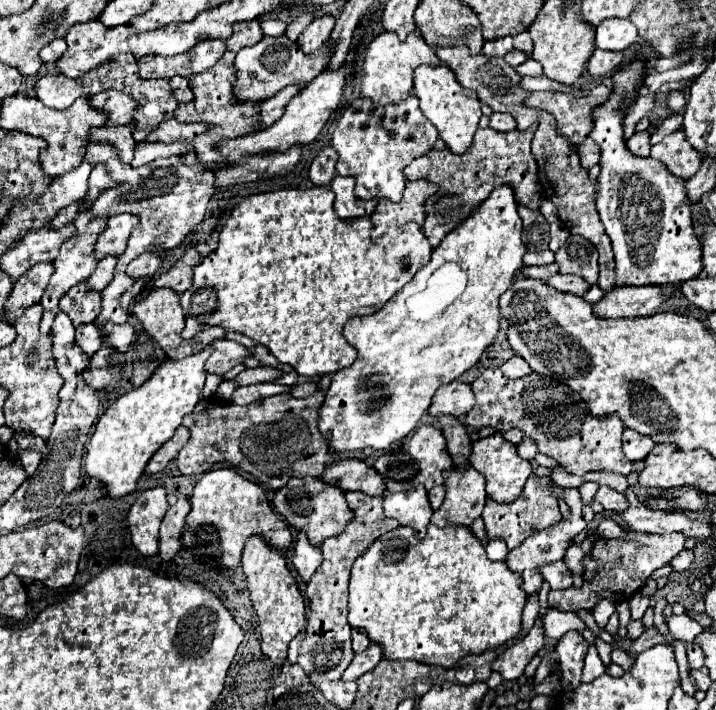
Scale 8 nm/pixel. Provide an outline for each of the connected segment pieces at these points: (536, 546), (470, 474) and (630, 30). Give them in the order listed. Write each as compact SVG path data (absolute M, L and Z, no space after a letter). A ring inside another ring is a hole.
M552 480L548 482L548 488L552 490L552 494L556 498L562 498L566 500L566 504L570 506L572 515L563 518L557 525L552 526L544 532L538 532L538 536L530 536L528 540L524 540L524 544L520 544L520 548L514 548L508 556L506 556L506 564L512 572L518 572L522 578L524 578L524 590L530 594L530 592L536 592L540 590L542 586L542 572L540 572L540 564L550 564L550 562L556 562L556 560L562 560L566 548L568 548L568 542L580 534L584 530L584 518L582 518L582 498L578 494L576 488L560 488L556 486Z
M466 464L446 470L444 478L446 498L442 506L432 514L432 524L440 528L450 524L470 526L482 514L486 502L484 476L472 468L472 464Z
M608 18L596 28L596 46L602 50L626 50L636 40L638 30L630 18Z

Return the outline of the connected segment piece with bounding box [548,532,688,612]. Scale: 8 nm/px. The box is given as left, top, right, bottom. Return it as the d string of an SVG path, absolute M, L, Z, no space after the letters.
M630 532L622 540L606 540L598 538L592 544L592 550L584 558L584 584L580 590L568 588L568 590L550 590L548 594L548 604L560 610L578 610L586 608L592 610L598 600L608 598L612 602L622 602L628 600L628 596L636 594L648 576L660 568L670 564L670 560L684 550L686 536L682 532L672 532L672 534L642 534L642 532Z

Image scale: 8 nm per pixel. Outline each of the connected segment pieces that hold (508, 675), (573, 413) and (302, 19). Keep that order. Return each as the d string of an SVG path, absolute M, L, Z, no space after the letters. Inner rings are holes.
M538 616L532 630L520 638L514 646L510 646L496 662L494 662L494 670L498 670L504 680L516 680L524 674L526 664L532 660L532 656L544 646L544 626L542 626L542 618Z
M486 368L472 382L472 390L476 404L466 414L466 426L476 430L490 426L498 432L520 428L536 442L542 454L554 458L576 476L582 476L590 470L608 470L618 474L632 472L632 464L622 452L622 420L616 414L608 414L604 418L592 416L580 394L566 384L554 382L538 372L510 380L498 368Z
M302 12L302 14L298 14L298 16L288 24L286 36L288 36L292 42L296 42L296 38L300 36L300 32L302 32L312 20L314 20L314 14L312 14L312 12Z

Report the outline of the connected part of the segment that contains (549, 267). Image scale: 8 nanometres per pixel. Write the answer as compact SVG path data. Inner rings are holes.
M552 262L552 264L546 264L546 266L526 266L522 270L526 276L530 278L538 278L538 280L550 280L554 274L558 274L558 264Z

